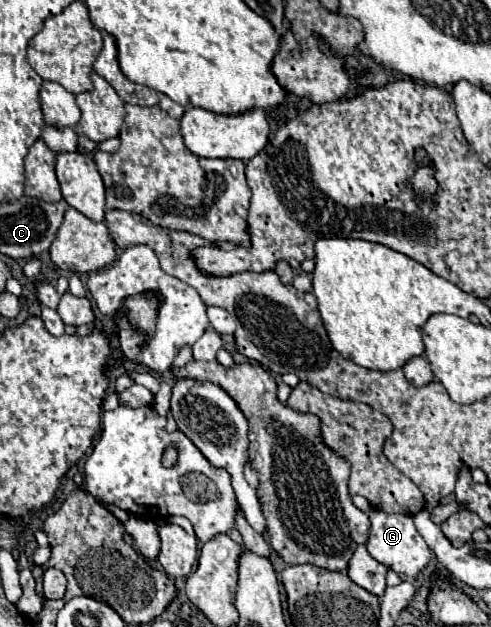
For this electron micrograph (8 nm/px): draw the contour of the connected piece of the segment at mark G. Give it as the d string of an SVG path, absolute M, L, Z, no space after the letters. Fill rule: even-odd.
M375 509L369 513L369 519L371 519L371 531L367 539L367 551L373 559L377 559L379 563L387 565L389 569L393 569L403 577L415 577L429 563L431 551L429 547L425 547L425 539L421 539L419 531L415 529L413 517L393 515Z

